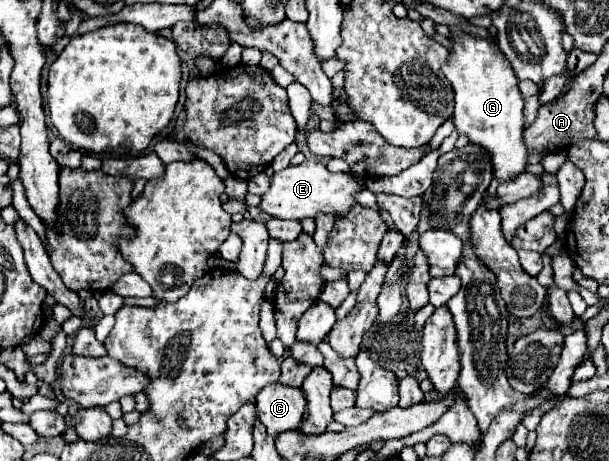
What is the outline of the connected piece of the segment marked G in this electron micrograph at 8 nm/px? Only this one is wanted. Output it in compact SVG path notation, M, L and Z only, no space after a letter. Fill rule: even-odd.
M451 34L451 48L449 58L443 66L443 74L453 86L455 92L455 112L453 122L459 134L465 134L473 144L483 146L491 154L491 162L495 168L495 178L499 182L509 182L517 174L527 168L527 148L523 144L523 96L519 92L519 80L513 74L507 58L499 52L497 44L487 38L473 36L473 34Z

